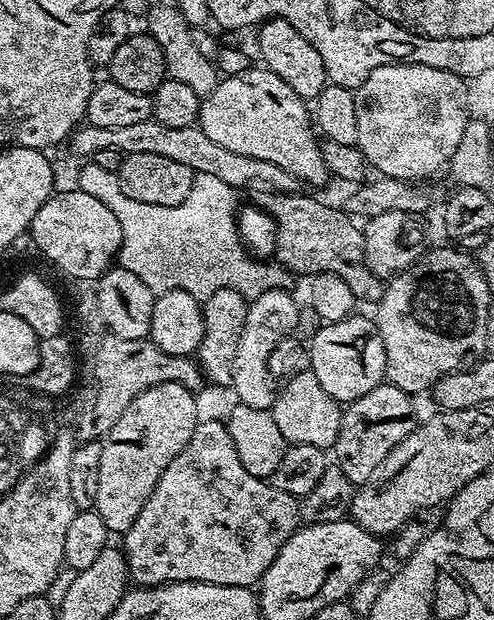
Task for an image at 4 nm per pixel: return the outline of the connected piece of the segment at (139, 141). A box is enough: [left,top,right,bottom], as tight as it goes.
[70,117,297,192]

